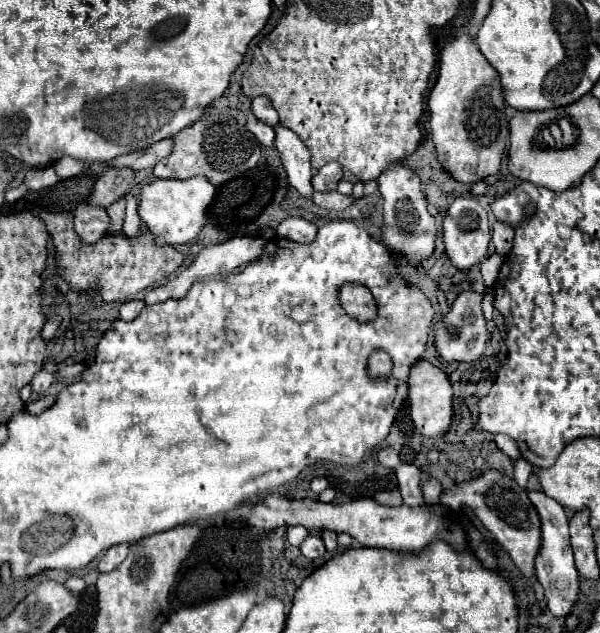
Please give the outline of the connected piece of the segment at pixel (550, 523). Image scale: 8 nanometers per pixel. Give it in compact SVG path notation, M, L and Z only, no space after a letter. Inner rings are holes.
M520 458L514 464L514 480L529 495L529 499L535 505L539 519L541 519L541 549L537 553L537 579L545 589L547 607L555 617L565 617L569 613L569 609L573 607L577 593L579 593L579 573L575 569L573 549L569 543L569 519L567 519L563 507L555 499L547 497L541 491L527 489L527 479L532 474L532 469L533 466L529 462Z

